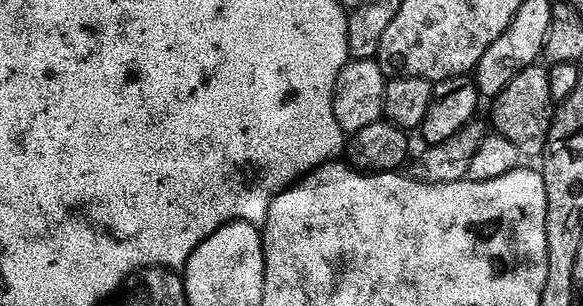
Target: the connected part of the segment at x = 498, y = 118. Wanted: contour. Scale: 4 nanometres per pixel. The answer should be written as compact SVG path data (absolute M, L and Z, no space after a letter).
M537 63L521 71L495 98L492 125L499 136L505 137L518 149L521 158L539 158L546 147L548 132L554 120L554 102L550 95L549 70Z

